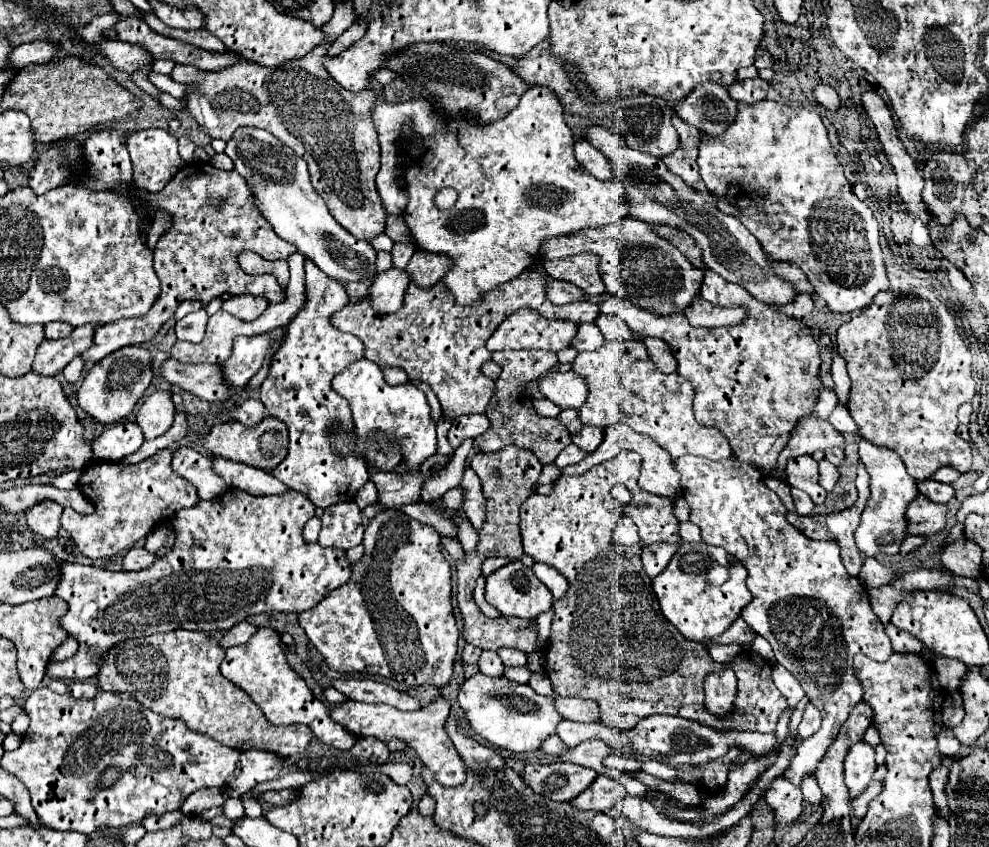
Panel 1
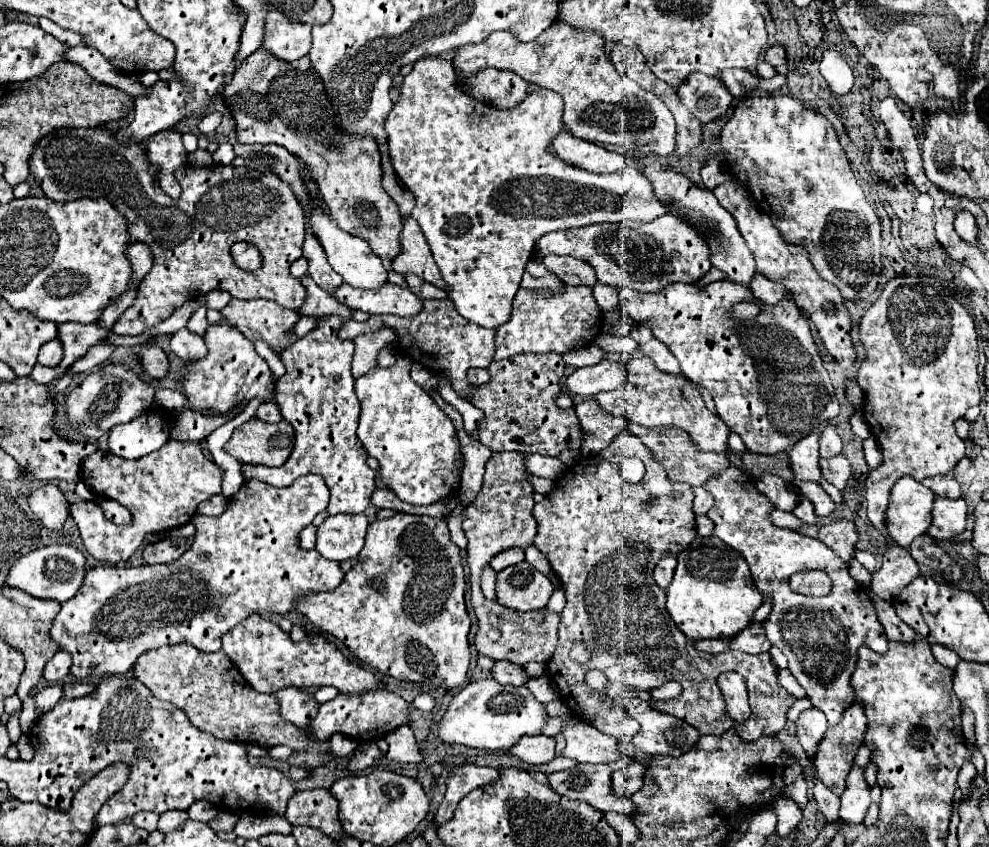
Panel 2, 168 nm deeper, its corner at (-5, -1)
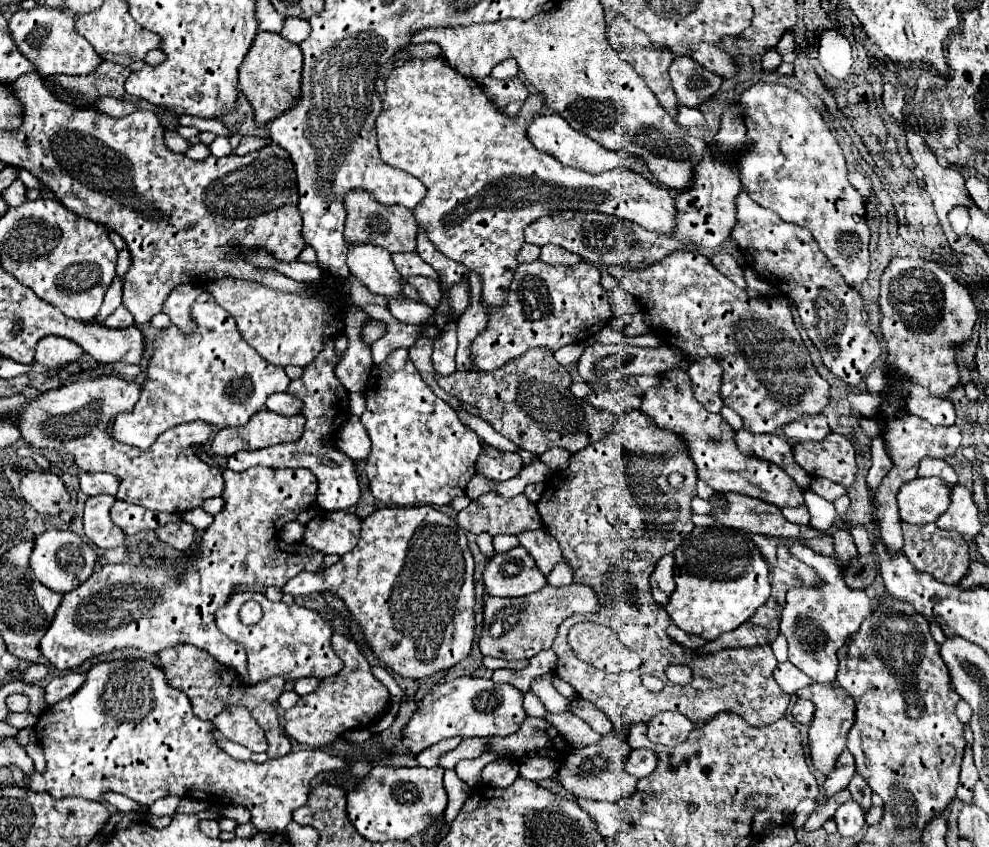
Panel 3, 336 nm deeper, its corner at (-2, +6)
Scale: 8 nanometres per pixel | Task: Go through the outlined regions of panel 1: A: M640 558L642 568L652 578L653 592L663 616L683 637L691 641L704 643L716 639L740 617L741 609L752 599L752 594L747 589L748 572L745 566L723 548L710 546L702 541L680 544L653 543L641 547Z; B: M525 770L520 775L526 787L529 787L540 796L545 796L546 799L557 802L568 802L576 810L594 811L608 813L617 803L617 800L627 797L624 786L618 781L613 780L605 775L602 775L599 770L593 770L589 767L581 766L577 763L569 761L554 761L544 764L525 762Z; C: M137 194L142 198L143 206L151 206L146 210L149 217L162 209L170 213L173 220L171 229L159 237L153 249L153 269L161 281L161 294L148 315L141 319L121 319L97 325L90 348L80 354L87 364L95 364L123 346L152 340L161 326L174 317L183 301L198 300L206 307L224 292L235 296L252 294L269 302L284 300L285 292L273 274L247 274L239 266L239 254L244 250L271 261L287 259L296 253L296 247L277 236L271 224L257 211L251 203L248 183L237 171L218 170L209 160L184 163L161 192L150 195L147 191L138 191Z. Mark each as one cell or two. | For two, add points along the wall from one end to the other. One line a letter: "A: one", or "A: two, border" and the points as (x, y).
A: two, border (680, 544), (666, 566), (652, 579)
B: two, border (599, 772), (592, 782), (567, 801)
C: one

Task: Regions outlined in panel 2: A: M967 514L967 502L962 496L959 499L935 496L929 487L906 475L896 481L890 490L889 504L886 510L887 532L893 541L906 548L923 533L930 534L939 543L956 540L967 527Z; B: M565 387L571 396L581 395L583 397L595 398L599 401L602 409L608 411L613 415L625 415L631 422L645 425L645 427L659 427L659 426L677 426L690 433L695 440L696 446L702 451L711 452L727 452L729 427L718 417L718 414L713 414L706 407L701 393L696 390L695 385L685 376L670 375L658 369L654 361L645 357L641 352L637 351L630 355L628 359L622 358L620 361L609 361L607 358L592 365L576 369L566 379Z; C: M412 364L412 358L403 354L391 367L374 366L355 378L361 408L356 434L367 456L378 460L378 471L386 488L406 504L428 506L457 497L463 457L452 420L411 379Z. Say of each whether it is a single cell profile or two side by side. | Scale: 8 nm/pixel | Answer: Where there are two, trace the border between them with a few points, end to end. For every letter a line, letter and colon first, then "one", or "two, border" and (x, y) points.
A: two, border (935, 496), (930, 514), (931, 525), (926, 532)
B: two, border (626, 359), (626, 375), (621, 383), (614, 389), (599, 392), (594, 397)
C: one

